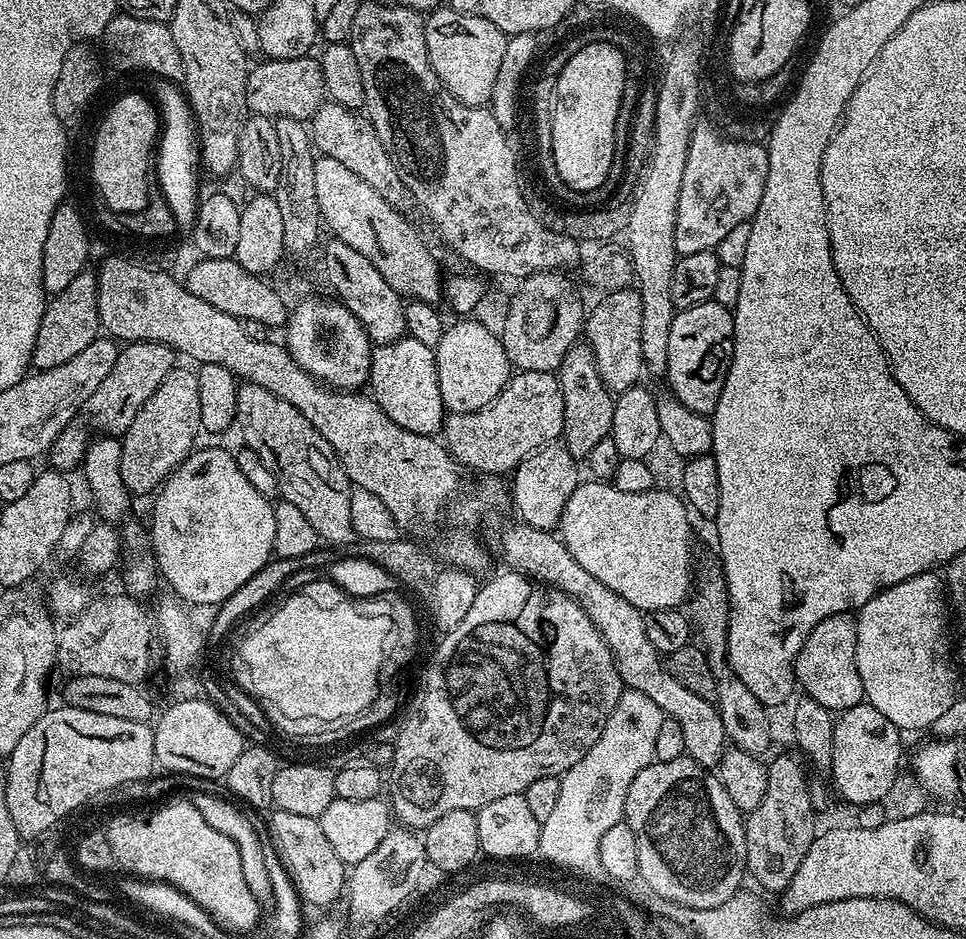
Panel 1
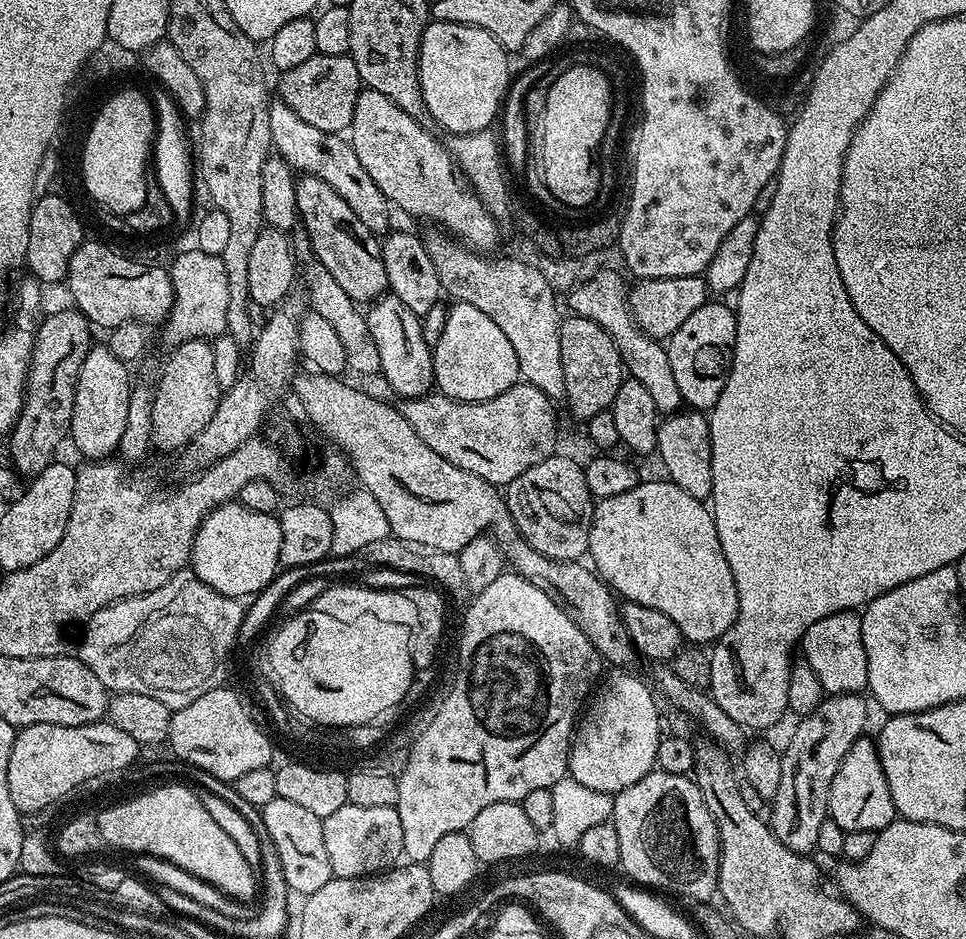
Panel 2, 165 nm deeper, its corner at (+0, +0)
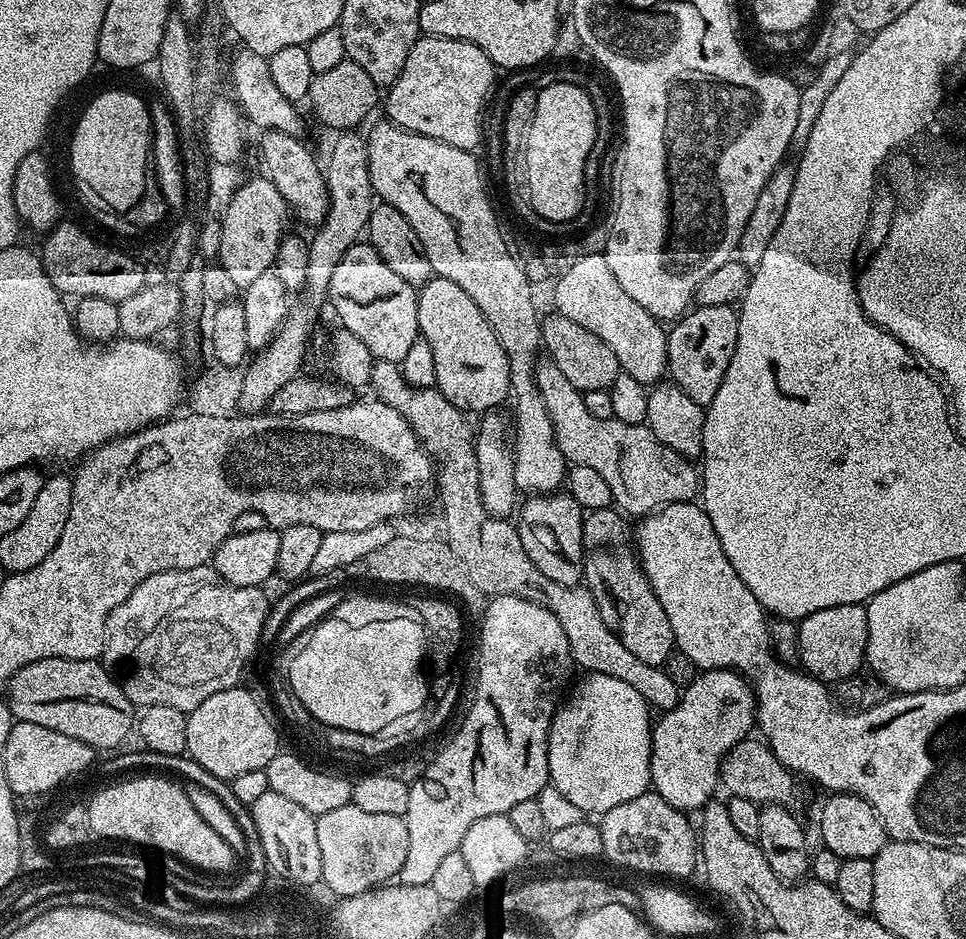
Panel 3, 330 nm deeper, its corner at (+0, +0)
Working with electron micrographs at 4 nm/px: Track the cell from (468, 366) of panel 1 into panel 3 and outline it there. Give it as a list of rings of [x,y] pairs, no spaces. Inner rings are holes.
[[[441,276],[426,281],[419,289],[416,301],[420,336],[430,344],[434,354],[435,387],[465,414],[488,414],[499,409],[496,407],[509,399],[512,390],[510,366],[482,310],[470,302],[459,286]]]

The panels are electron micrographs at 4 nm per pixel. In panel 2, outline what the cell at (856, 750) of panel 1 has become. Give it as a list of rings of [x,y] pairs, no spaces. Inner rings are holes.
[[[861,738],[854,742],[854,746],[850,746],[846,758],[842,758],[842,766],[838,766],[838,774],[834,774],[834,782],[830,782],[828,814],[831,820],[838,822],[844,833],[852,831],[878,833],[886,826],[890,826],[898,816],[880,761],[877,741],[868,739]]]

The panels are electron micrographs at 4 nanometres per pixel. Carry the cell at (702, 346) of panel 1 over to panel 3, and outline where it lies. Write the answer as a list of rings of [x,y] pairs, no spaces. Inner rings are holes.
[[[696,306],[671,325],[668,332],[668,372],[671,383],[690,394],[690,398],[694,398],[694,402],[701,406],[714,402],[714,394],[718,394],[718,386],[722,386],[726,366],[730,366],[730,358],[734,358],[739,321],[735,307]]]

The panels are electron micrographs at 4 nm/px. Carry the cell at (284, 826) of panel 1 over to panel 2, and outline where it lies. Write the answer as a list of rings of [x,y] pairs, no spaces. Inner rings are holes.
[[[281,796],[274,797],[262,809],[262,824],[269,832],[270,842],[274,844],[274,850],[281,862],[281,869],[284,871],[285,882],[293,893],[301,892],[301,897],[307,898],[314,894],[314,890],[326,886],[326,882],[334,879],[332,867],[330,866],[330,854],[326,854],[326,838],[324,837],[324,822],[318,818],[318,814],[313,814],[311,810],[306,810],[302,806],[297,806],[287,798]]]

